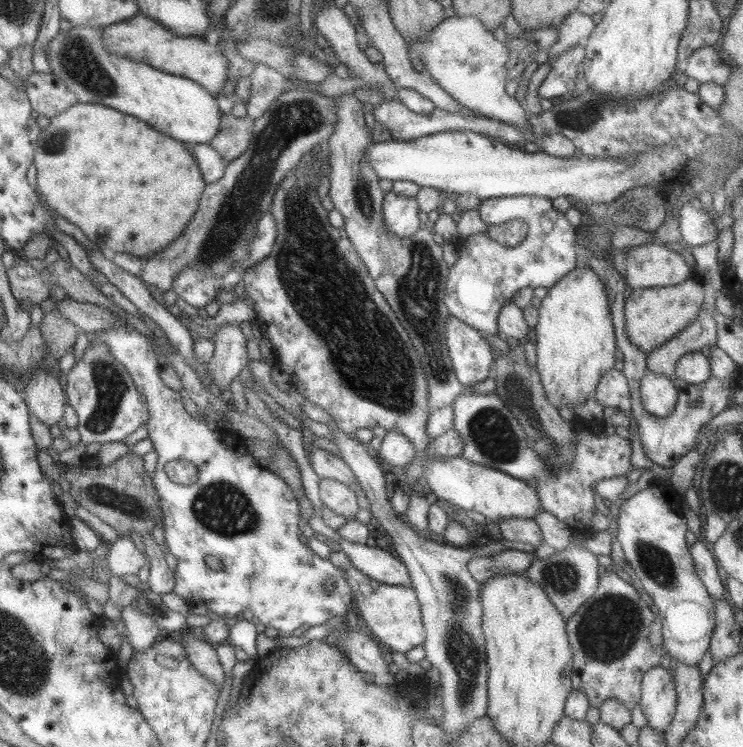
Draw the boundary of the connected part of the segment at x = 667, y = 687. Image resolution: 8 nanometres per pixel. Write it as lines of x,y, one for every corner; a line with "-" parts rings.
659,666
644,674
641,687
639,709
649,728
665,731
676,708
676,691
672,674

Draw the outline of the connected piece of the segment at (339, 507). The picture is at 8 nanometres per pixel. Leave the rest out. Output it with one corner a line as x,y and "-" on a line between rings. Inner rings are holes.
321,479
318,486
320,502
328,509
352,521
357,514
358,506
355,492
335,480

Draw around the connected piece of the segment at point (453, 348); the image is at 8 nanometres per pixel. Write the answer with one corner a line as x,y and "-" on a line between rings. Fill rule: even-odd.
451,315
447,317
444,330
445,347
456,379
465,387
485,380
495,354
484,338

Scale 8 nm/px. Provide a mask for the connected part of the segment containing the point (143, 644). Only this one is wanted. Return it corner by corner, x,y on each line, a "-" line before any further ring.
133,602
121,608
121,618
133,650
144,651
157,640
160,628
149,616
139,612

